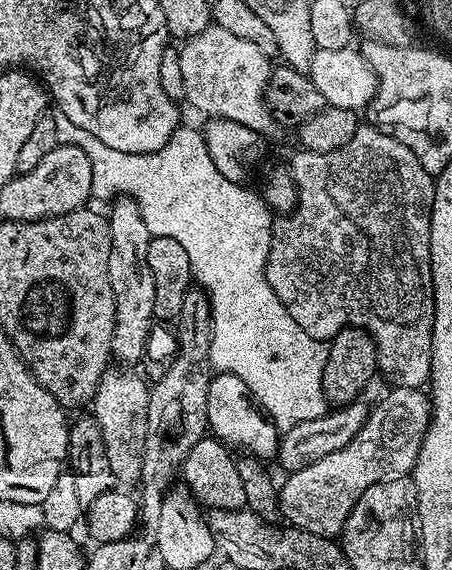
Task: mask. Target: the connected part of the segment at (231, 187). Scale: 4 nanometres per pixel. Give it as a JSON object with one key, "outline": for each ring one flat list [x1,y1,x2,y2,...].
{"outline":[[58,118,63,145,81,147,93,163,91,196,97,202,129,197,137,203,145,227,152,237,177,239,189,251,191,276,211,298,211,342,209,359,212,370,237,375,249,387,260,409,275,422,280,431,292,429,297,423,323,417,329,412,329,402,323,387,323,372,327,366,327,345,313,339,297,327,297,319,285,311,281,299,267,281,267,260,273,236,273,214,258,192,246,189,246,184,230,182,217,171,210,158,206,139,199,129,180,127,156,153,117,151,101,143,97,135,89,135,77,123]]}

